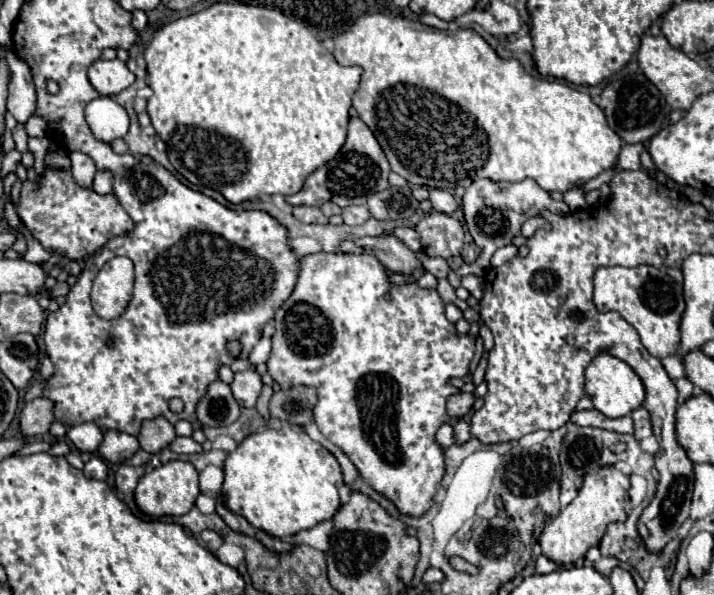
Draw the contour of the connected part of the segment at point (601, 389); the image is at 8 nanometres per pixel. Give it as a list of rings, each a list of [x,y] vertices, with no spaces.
[[[602,352],[586,368],[586,394],[592,398],[594,408],[600,410],[604,416],[620,418],[620,416],[628,416],[632,410],[642,406],[644,384],[640,376],[624,360]]]

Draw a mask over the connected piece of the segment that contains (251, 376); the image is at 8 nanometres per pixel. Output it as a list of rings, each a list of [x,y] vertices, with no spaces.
[[[254,370],[238,372],[238,374],[234,374],[234,382],[230,384],[230,388],[232,388],[236,402],[242,408],[254,408],[258,396],[262,392],[262,378]]]

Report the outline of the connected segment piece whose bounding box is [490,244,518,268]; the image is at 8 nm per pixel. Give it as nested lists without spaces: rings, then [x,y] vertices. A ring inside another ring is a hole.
[[[508,244],[508,246],[504,246],[504,248],[500,248],[494,256],[492,256],[492,266],[496,268],[496,266],[500,266],[500,264],[504,264],[504,262],[508,262],[508,260],[512,260],[514,256],[518,254],[518,246],[514,246],[514,244]]]

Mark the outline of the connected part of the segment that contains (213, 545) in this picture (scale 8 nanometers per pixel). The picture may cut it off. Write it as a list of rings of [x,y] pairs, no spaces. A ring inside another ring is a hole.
[[[204,530],[200,536],[202,536],[202,540],[206,542],[206,548],[208,548],[212,554],[216,554],[218,548],[222,546],[222,538],[220,538],[216,532],[212,532],[212,530]]]

